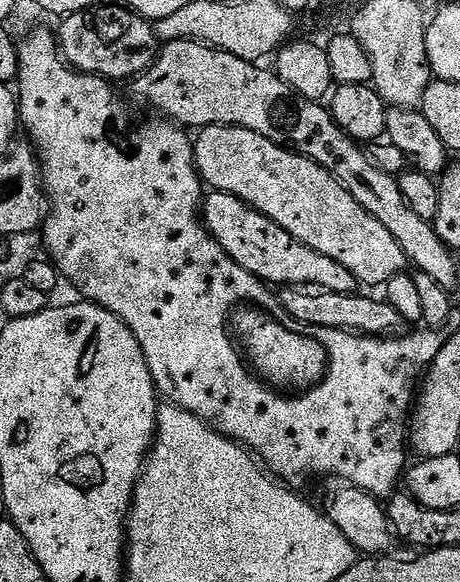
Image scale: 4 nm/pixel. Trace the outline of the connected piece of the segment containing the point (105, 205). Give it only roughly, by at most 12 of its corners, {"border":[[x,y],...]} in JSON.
{"border":[[18,47],[49,260],[169,404],[286,483],[390,495],[443,335],[304,331],[202,223],[194,141]]}

